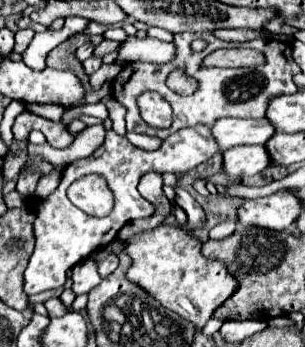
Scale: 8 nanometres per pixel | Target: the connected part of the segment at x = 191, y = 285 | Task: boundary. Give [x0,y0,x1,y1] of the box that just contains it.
[126,224,236,330]

